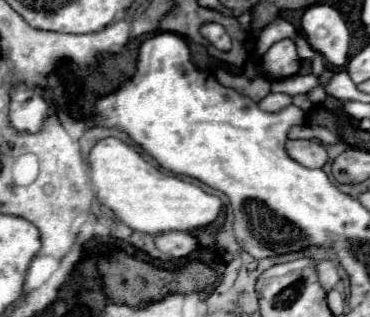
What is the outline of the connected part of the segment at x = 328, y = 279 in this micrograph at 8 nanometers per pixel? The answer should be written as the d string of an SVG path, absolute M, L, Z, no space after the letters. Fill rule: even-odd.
M321 261L321 263L317 265L317 273L319 273L321 285L323 285L327 291L331 291L333 285L339 281L337 267L335 267L335 263L331 263L331 261Z

